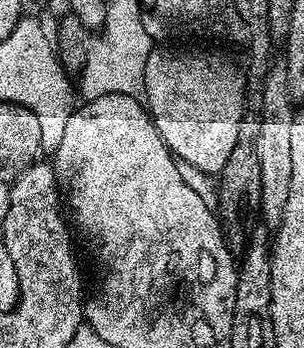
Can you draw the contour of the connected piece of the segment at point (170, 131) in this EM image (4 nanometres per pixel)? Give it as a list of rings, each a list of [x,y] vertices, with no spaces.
[[[156,46],[145,64],[144,93],[142,98],[151,120],[157,125],[157,133],[165,141],[176,159],[197,165],[206,175],[215,177],[225,168],[225,161],[237,140],[237,129],[246,99],[246,77],[235,63],[219,55],[206,55],[203,51],[170,51],[170,46]]]

